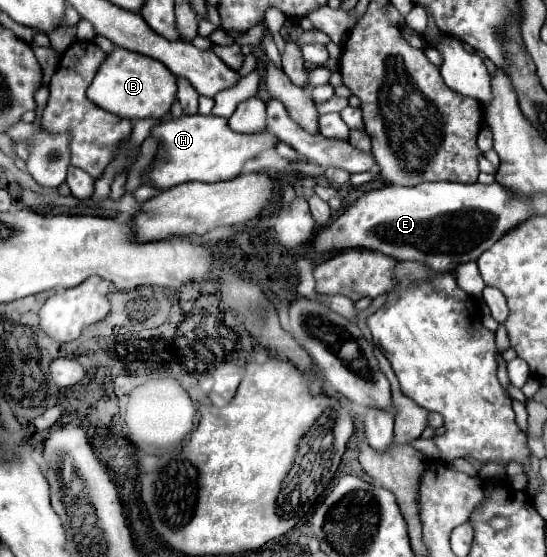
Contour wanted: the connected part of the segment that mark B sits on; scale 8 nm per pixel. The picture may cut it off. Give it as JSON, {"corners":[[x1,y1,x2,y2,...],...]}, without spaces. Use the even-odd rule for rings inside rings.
{"corners":[[115,47,99,65,87,97,101,109,125,119,159,119,169,113,177,93,175,75,157,59]]}

